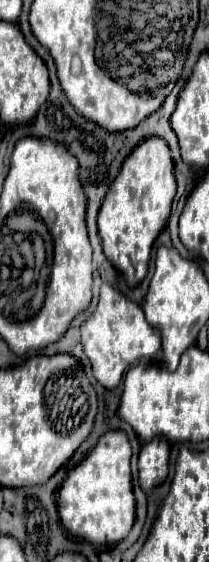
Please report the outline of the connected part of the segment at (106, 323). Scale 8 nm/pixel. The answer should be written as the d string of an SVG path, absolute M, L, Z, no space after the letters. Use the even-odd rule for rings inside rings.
M103 284L95 312L81 324L81 344L93 364L93 374L99 384L103 384L107 390L113 390L127 366L137 360L149 360L161 350L161 336L155 326L147 324L143 308L139 304L125 298L113 286Z

